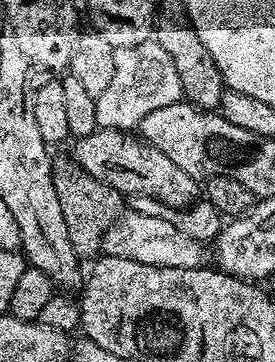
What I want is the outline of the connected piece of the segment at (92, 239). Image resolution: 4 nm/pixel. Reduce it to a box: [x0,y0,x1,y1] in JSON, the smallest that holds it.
[52,156,124,258]

